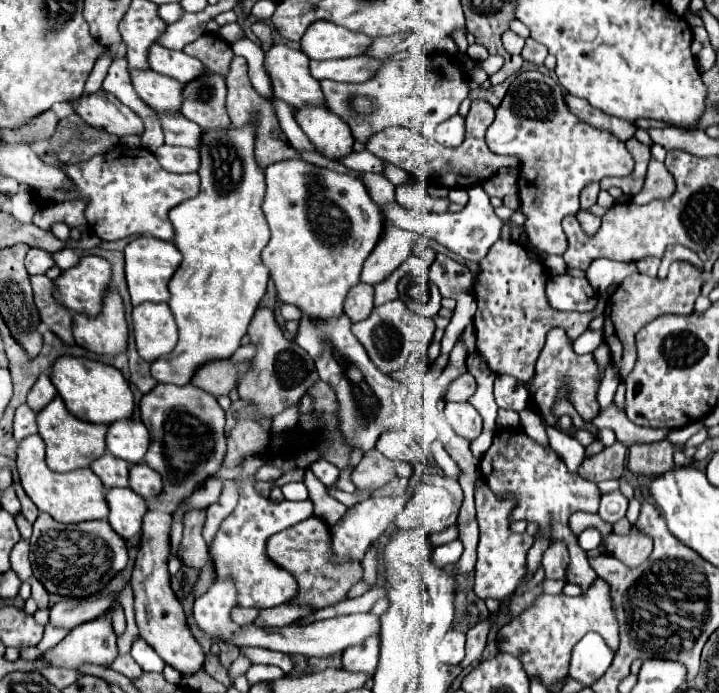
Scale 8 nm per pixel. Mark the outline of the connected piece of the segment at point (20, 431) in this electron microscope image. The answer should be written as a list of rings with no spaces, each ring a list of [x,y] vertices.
[[[20,405],[16,409],[16,417],[14,417],[14,439],[22,441],[28,435],[38,433],[38,425],[36,425],[36,413],[28,407],[28,405]]]

